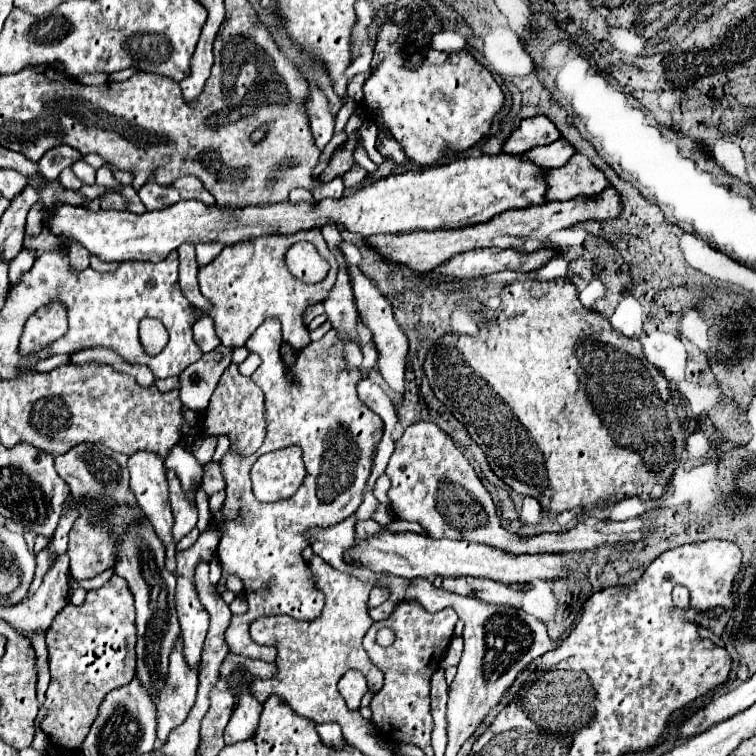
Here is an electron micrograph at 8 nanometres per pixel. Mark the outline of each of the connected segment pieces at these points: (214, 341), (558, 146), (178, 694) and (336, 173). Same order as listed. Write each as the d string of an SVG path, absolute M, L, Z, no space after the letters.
M202 317L200 321L196 321L194 325L194 339L200 345L200 349L204 353L216 349L220 345L220 339L216 337L216 327L214 321L210 317Z
M558 139L556 143L534 147L530 153L526 153L526 157L546 169L552 169L552 167L566 165L566 161L570 161L574 157L574 153L576 153L576 149L566 139Z
M182 641L170 655L170 671L166 677L166 687L158 695L158 739L164 745L168 735L180 727L194 701L198 689L198 673L190 669L182 657Z
M350 137L348 141L344 141L344 149L336 149L336 151L334 151L334 155L330 157L328 167L326 167L326 169L322 171L322 175L320 175L320 179L322 179L324 183L332 181L334 177L342 177L342 175L354 165L354 157L352 157L354 145L356 145L356 139Z

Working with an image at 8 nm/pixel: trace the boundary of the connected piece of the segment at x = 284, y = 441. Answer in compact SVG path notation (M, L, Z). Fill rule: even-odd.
M266 319L254 335L248 339L246 347L250 353L258 353L262 359L262 365L252 373L252 381L264 391L264 403L266 403L266 419L268 419L268 433L262 443L262 447L252 457L236 457L236 449L228 449L226 455L220 459L220 467L226 479L226 501L218 513L210 517L210 525L214 529L220 529L220 543L218 543L218 561L222 565L222 575L234 573L244 583L244 595L248 603L248 611L242 615L232 615L226 643L232 653L244 655L248 659L262 659L262 661L276 661L278 649L276 647L264 647L256 645L250 635L248 627L250 623L260 615L290 615L294 619L316 619L320 615L320 609L324 607L324 593L316 586L312 571L308 569L308 563L302 559L302 549L308 547L308 529L312 527L328 527L344 521L346 517L354 515L356 509L362 503L362 491L366 485L366 479L370 475L372 467L372 449L382 439L384 423L382 419L372 413L356 395L356 383L364 373L360 369L352 369L344 361L344 343L334 329L330 329L320 341L310 343L300 355L294 365L294 379L296 385L286 377L286 369L280 357L280 343L282 343L282 329L280 321ZM288 445L300 445L304 453L306 463L306 479L304 485L286 501L276 503L260 503L256 501L252 490L250 470L254 461L276 447L288 447Z

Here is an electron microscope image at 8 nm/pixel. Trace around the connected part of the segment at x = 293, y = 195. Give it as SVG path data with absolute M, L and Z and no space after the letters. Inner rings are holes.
M296 187L296 189L290 191L290 201L292 201L292 203L300 203L300 201L304 201L304 203L314 205L314 197L312 197L312 193L310 193L308 189L302 189L302 187Z

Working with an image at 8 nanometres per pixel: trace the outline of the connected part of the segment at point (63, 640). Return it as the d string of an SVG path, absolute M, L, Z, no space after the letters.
M112 575L112 579L100 587L98 591L88 591L86 601L82 605L66 603L66 607L54 617L50 629L46 631L46 647L48 647L48 665L50 665L50 687L46 691L46 707L50 709L48 717L42 721L42 731L48 735L50 745L54 745L62 753L80 753L80 745L88 735L92 721L96 719L100 701L120 685L126 685L134 679L136 669L136 627L134 627L134 609L132 609L132 593L128 583L122 577Z

